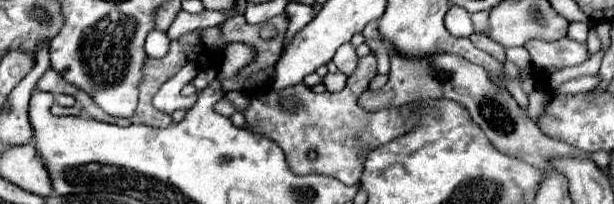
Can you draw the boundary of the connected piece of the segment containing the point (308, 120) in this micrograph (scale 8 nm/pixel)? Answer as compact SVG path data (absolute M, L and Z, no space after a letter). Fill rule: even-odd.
M373 54L359 60L361 64L357 70L349 76L347 86L341 92L325 92L316 94L310 88L297 84L291 88L285 88L281 92L281 98L277 92L263 92L253 94L249 108L243 112L249 130L263 134L271 138L275 144L279 144L287 156L287 162L295 174L327 174L343 184L359 184L361 172L363 172L363 160L359 158L359 152L363 148L377 148L385 144L387 140L393 140L405 132L409 132L415 124L411 106L403 108L389 108L379 112L367 112L357 106L357 98L367 90L369 80L377 74L377 60ZM290 96L296 96L300 100L297 110L287 110L281 106L281 100ZM315 150L317 158L309 160L307 152Z

